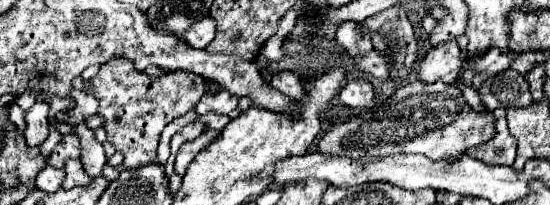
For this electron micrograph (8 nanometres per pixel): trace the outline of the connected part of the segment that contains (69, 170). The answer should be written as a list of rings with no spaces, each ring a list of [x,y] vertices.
[[[66,159],[66,177],[64,177],[64,183],[62,187],[64,189],[72,189],[76,185],[88,185],[92,179],[88,179],[88,175],[84,175],[84,169],[82,169],[82,163],[76,161],[76,159]]]

